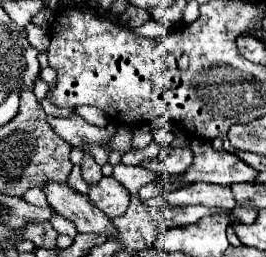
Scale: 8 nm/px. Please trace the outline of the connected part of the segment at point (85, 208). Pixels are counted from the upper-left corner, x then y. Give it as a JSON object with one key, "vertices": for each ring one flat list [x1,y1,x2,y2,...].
{"vertices":[[47,183,47,187,43,189,47,195,49,205,53,207,53,211,65,219,69,219,71,223,75,223,79,233,101,233,107,237,117,235,115,225,111,223,111,219,107,215,103,215,103,211,99,211,95,205,89,203,89,199,81,193,77,193,73,187,69,187,67,183]]}

